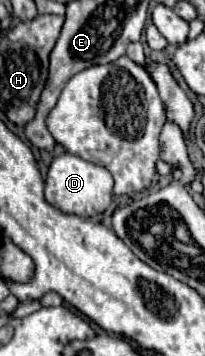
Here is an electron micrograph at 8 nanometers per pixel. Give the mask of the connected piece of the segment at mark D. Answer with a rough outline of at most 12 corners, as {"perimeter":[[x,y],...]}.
{"perimeter":[[74,154],[48,166],[44,200],[92,218],[112,202],[112,174]]}

